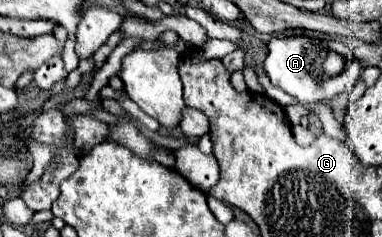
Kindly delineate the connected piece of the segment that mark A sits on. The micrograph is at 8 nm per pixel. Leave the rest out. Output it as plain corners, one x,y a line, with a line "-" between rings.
273,37
269,43
269,55
265,59
265,71
271,79
271,83
279,89
283,89
287,95
295,97
299,103
317,103
321,99
333,99
335,95
343,93
353,85
353,81
359,77
359,61
351,55
343,55
343,67
337,75
325,73
325,61
329,49
329,41
325,39
313,39
313,37

